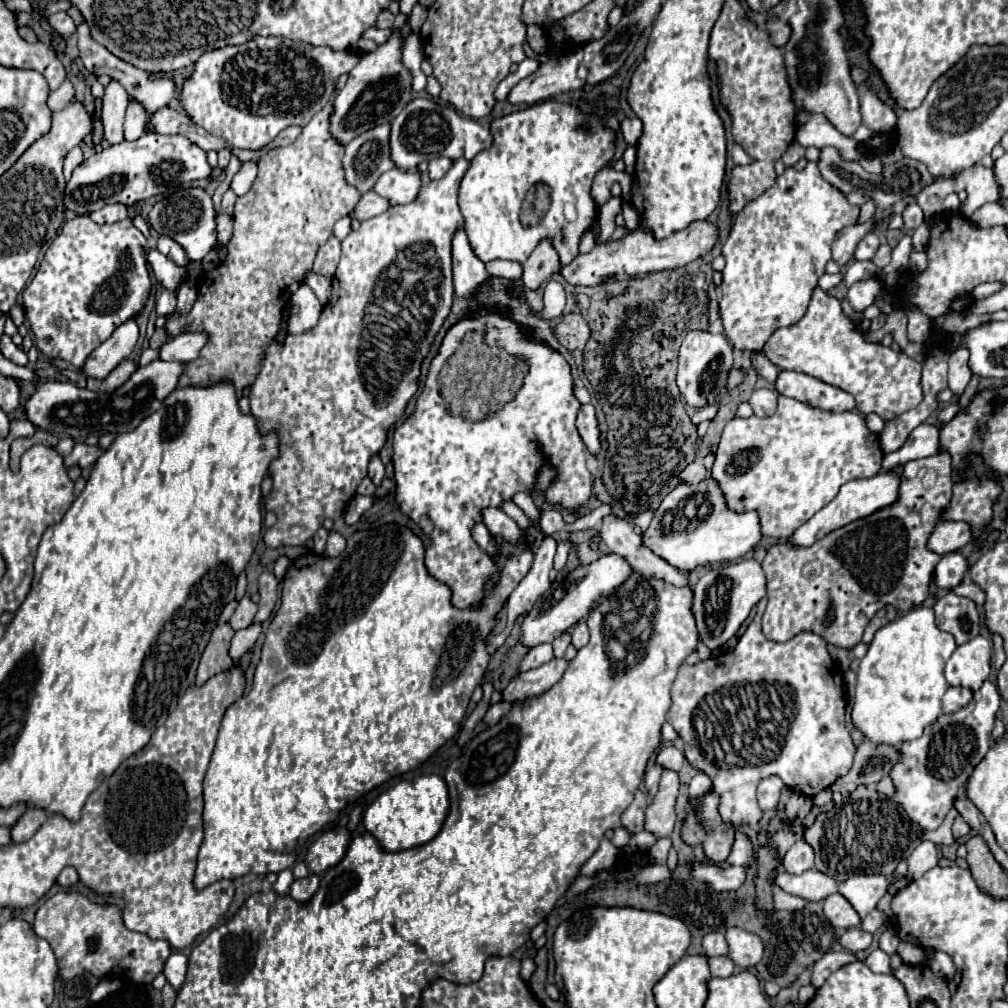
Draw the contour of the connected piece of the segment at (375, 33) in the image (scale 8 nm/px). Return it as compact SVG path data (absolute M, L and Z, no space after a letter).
M372 27L364 33L364 37L376 41L376 45L384 45L390 39L390 35L392 35L392 29L378 29L378 27Z

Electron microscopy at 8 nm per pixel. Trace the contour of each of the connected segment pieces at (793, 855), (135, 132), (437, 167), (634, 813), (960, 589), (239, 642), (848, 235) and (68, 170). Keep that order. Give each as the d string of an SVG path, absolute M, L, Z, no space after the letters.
M798 841L786 851L782 865L788 873L800 875L814 867L814 849L810 849L810 845L806 845L806 841Z
M130 101L124 121L124 137L126 141L136 141L146 133L146 111L138 101Z
M438 157L438 159L430 161L430 165L428 165L430 179L442 179L446 175L446 171L450 169L450 165L452 165L452 161L446 157Z
M636 791L634 801L630 807L622 813L622 827L628 833L638 833L644 831L644 815L646 815L646 795L642 791Z
M964 581L964 583L960 583L960 585L954 589L954 593L972 599L978 607L982 607L984 601L986 601L986 593L982 593L982 589L978 589L978 585L974 585L972 581Z
M252 623L250 627L236 631L236 635L232 639L232 647L230 647L230 657L238 661L256 643L260 633L262 633L262 625L260 623Z
M870 217L870 219L864 221L864 223L856 223L856 225L852 225L852 227L846 227L846 229L842 229L842 231L836 235L834 245L832 245L832 259L834 259L836 263L846 265L846 263L852 259L858 241L860 241L866 233L870 233L870 221L874 221L874 217Z
M74 147L74 149L66 155L66 159L64 159L64 177L68 179L68 177L72 175L72 171L74 171L80 163L82 163L82 151L80 151L80 147Z

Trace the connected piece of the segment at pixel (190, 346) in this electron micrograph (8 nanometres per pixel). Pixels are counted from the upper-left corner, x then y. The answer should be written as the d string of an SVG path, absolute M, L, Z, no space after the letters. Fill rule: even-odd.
M180 333L172 341L160 347L160 359L164 361L194 361L202 347L206 345L208 335L206 333Z

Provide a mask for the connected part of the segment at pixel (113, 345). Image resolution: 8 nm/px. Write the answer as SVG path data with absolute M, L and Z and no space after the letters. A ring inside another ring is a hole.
M136 319L124 321L118 329L114 329L110 339L106 339L98 349L94 349L90 353L82 371L90 377L96 377L96 379L108 377L110 371L132 353L132 349L136 347L136 341L138 341Z

